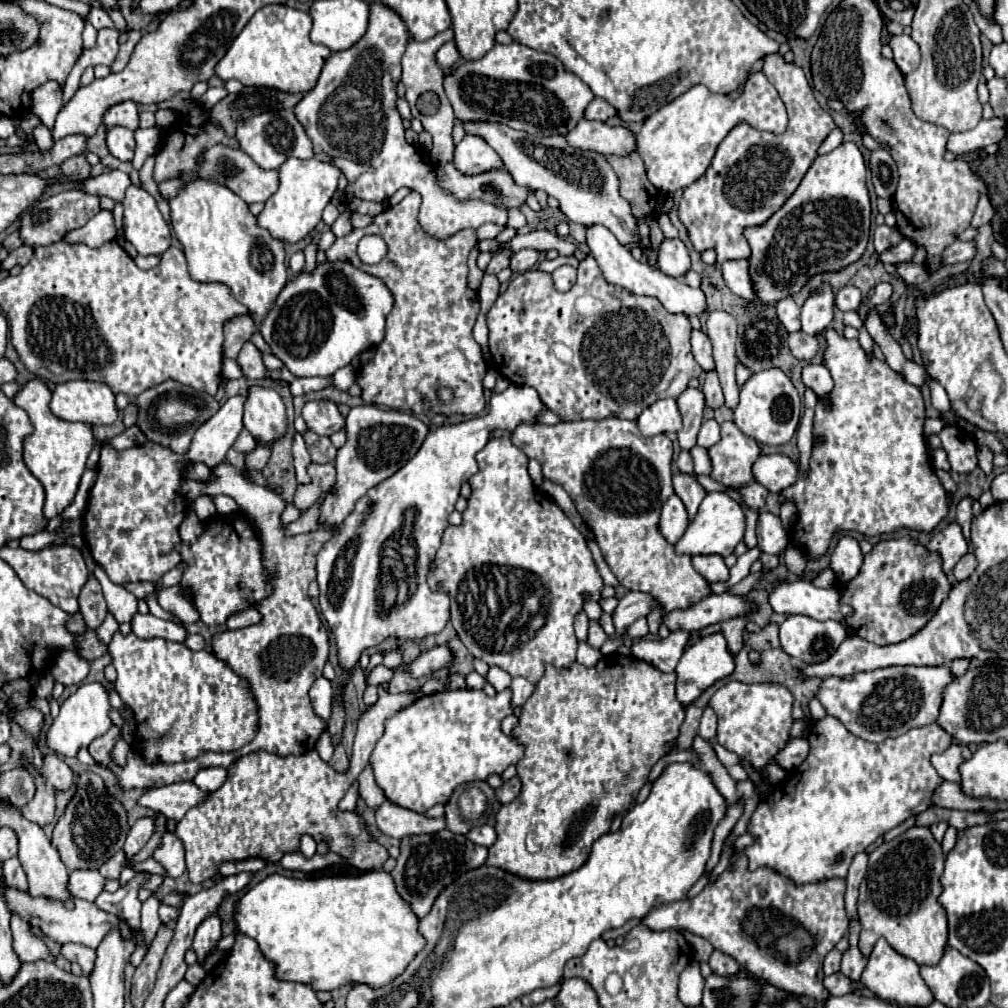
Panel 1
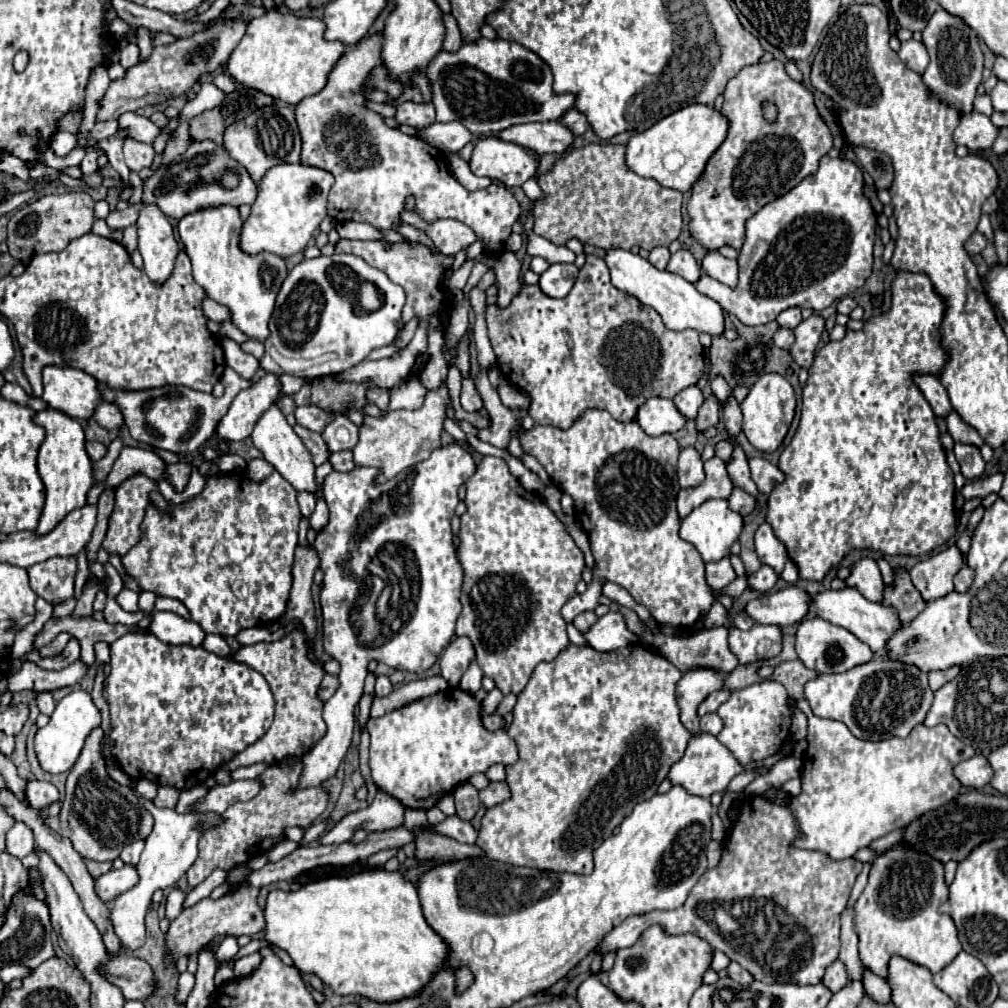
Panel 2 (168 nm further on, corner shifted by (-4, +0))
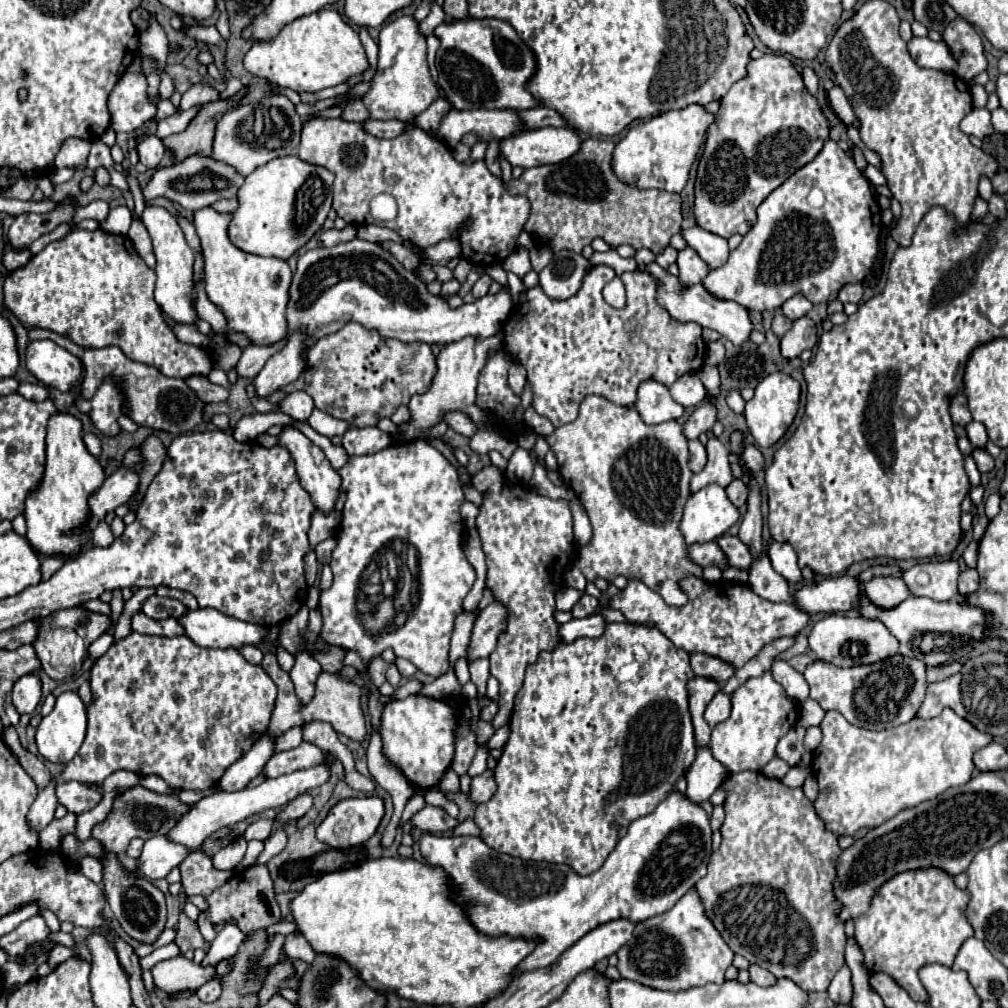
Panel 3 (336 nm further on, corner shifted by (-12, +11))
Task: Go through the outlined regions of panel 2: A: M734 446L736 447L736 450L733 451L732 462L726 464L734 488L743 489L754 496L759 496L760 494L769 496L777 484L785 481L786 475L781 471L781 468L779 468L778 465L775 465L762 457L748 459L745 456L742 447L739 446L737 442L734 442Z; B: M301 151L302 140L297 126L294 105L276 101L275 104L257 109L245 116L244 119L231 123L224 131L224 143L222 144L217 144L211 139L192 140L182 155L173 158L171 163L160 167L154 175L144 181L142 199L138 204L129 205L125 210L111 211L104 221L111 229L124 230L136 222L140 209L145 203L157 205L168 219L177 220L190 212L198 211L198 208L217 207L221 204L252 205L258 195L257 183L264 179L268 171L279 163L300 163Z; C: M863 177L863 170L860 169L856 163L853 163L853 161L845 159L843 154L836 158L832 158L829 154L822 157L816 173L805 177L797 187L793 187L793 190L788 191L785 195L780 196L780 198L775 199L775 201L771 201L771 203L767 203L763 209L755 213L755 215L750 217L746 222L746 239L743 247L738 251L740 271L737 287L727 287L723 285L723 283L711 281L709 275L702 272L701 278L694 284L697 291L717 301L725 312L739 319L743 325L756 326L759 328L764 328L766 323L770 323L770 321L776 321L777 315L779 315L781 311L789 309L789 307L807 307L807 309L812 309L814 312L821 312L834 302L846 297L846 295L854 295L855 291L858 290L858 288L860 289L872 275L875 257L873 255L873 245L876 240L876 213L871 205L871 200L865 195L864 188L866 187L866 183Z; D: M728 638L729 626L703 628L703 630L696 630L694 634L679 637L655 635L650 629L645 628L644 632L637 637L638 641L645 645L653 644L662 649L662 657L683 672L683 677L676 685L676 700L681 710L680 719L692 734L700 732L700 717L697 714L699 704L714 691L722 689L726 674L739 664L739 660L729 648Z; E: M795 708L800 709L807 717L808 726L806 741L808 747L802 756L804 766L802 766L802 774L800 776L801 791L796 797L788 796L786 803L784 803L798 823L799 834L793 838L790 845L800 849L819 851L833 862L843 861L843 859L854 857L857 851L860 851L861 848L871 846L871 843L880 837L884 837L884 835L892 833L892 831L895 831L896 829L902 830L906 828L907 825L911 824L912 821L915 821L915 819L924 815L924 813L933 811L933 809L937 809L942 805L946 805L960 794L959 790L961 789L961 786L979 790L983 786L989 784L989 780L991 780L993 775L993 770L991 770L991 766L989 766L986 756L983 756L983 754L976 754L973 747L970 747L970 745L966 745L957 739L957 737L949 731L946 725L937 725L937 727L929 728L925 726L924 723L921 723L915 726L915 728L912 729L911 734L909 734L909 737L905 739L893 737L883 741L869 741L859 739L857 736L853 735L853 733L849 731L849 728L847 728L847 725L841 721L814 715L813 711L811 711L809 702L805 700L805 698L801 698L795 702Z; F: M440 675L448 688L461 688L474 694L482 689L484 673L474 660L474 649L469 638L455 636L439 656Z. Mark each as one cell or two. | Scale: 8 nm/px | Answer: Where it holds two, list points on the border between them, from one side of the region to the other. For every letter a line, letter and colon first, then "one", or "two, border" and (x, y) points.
A: two, border (748, 459), (750, 478), (759, 494)
B: two, border (222, 143), (228, 153), (246, 170), (256, 183)
C: one
D: two, border (683, 674), (689, 668), (700, 666), (714, 667), (725, 674)
E: two, border (976, 754), (959, 761), (951, 770), (954, 777), (962, 785)
F: two, border (474, 660), (462, 674), (458, 684), (459, 687)

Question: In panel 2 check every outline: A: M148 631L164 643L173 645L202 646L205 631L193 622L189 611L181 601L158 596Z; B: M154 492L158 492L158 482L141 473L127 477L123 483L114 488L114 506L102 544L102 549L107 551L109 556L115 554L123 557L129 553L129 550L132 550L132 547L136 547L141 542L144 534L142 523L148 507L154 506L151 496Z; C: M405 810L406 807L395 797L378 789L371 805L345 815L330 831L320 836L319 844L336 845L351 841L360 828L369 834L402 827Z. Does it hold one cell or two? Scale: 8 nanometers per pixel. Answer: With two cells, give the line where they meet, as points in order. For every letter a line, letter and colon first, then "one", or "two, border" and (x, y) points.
A: two, border (154, 611), (168, 610), (190, 619)
B: one
C: one

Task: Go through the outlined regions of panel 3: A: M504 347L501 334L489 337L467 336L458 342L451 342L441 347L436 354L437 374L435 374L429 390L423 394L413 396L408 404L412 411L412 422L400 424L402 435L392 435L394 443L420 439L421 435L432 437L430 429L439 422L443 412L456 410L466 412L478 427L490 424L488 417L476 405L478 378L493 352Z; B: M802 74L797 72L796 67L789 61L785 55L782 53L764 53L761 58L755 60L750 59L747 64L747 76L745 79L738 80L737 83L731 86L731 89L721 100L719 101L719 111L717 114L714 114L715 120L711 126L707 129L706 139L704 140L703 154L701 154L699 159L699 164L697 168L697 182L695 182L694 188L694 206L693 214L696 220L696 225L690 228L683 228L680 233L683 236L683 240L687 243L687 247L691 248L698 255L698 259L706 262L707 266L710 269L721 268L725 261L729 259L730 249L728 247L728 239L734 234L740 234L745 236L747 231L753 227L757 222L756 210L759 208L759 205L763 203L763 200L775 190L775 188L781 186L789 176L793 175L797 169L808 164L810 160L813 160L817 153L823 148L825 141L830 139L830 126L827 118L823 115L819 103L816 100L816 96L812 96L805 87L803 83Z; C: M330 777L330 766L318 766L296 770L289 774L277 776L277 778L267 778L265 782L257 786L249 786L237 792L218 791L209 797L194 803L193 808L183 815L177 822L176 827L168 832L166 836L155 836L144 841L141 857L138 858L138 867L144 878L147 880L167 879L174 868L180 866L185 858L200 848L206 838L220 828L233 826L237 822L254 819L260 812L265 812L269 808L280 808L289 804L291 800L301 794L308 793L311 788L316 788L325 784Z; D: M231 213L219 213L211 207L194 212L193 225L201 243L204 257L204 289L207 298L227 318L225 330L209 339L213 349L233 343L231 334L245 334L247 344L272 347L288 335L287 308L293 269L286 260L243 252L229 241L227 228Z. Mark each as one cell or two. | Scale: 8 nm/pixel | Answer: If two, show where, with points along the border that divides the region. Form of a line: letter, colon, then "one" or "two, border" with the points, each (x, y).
A: one
B: two, border (696, 225), (712, 233), (727, 239)
C: two, border (165, 837), (178, 843), (183, 843), (193, 850)
D: one

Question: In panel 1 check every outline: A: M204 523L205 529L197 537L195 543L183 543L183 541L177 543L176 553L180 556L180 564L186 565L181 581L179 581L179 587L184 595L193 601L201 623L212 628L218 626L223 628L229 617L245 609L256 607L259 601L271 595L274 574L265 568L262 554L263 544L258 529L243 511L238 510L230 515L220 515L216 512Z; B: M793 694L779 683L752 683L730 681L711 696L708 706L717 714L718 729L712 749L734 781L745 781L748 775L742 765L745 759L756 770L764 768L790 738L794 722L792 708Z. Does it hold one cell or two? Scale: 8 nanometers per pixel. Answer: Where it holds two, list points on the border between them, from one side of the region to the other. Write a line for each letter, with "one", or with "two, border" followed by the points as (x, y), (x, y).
A: one
B: two, border (715, 742), (718, 742), (742, 758)

